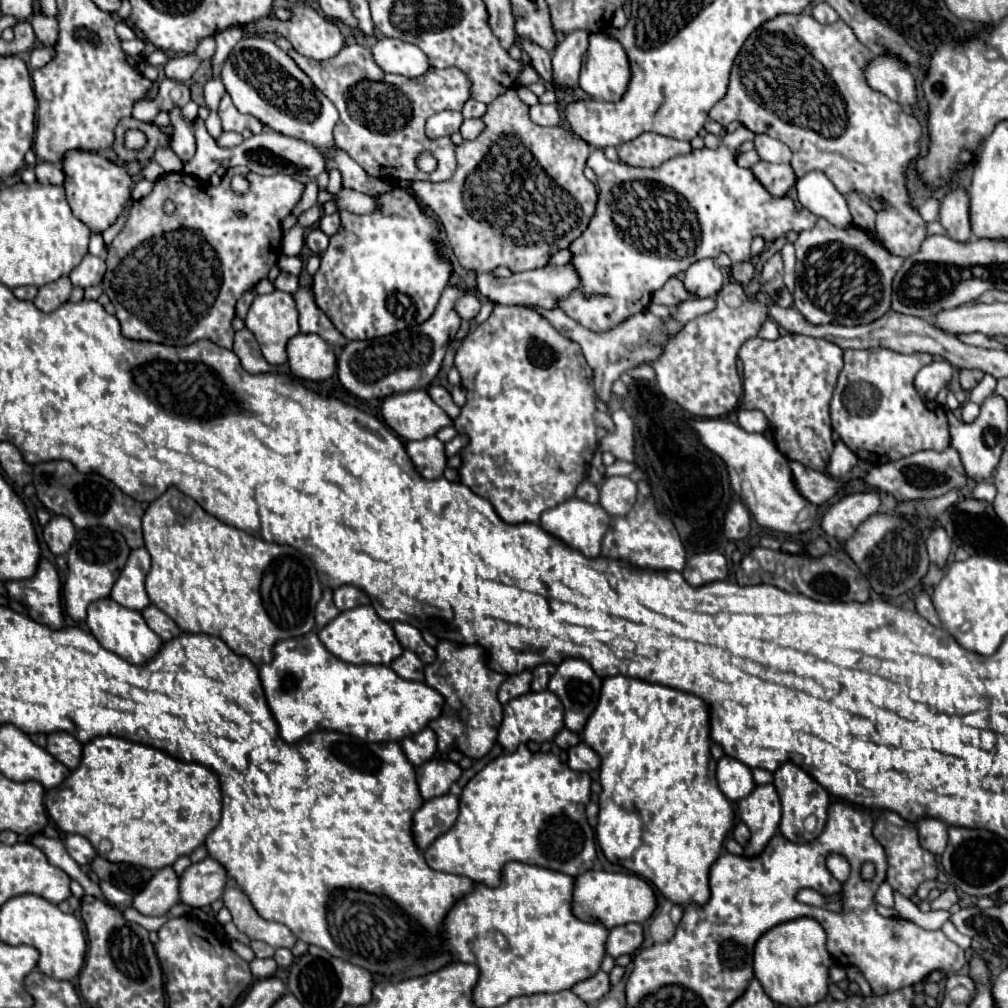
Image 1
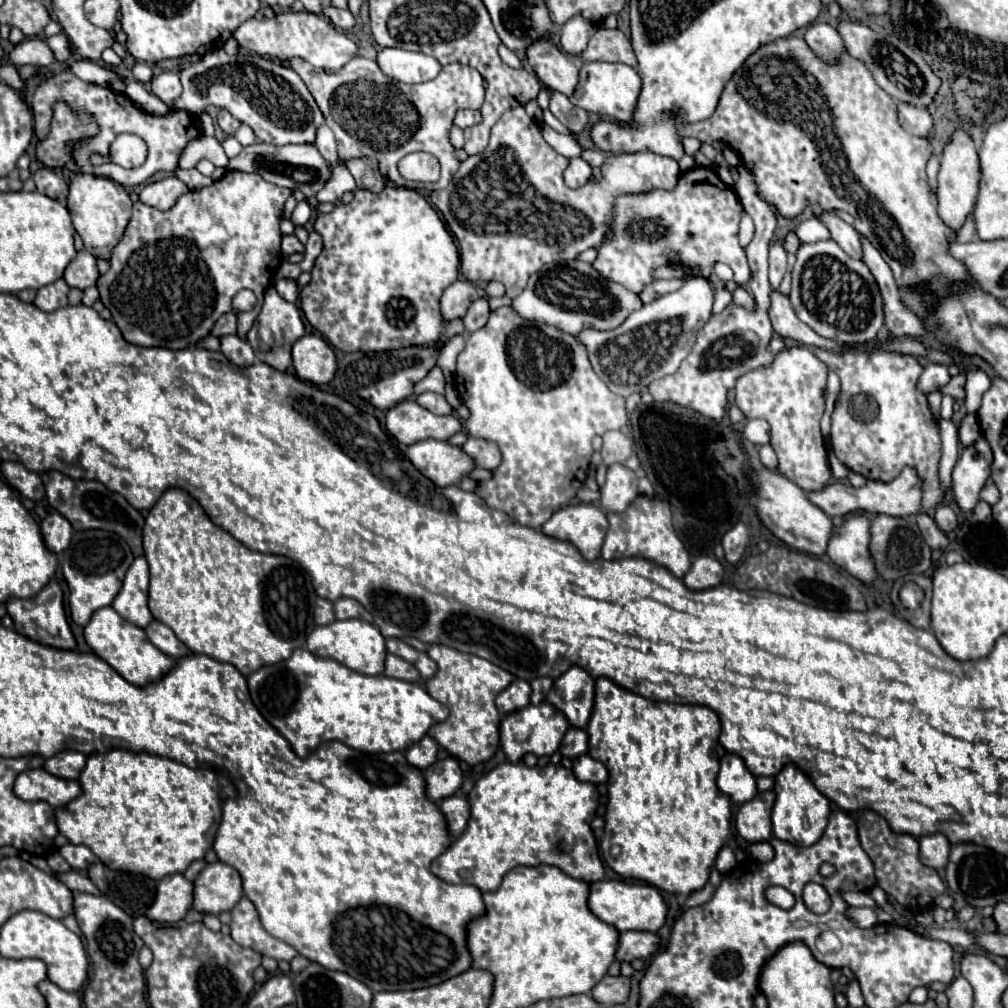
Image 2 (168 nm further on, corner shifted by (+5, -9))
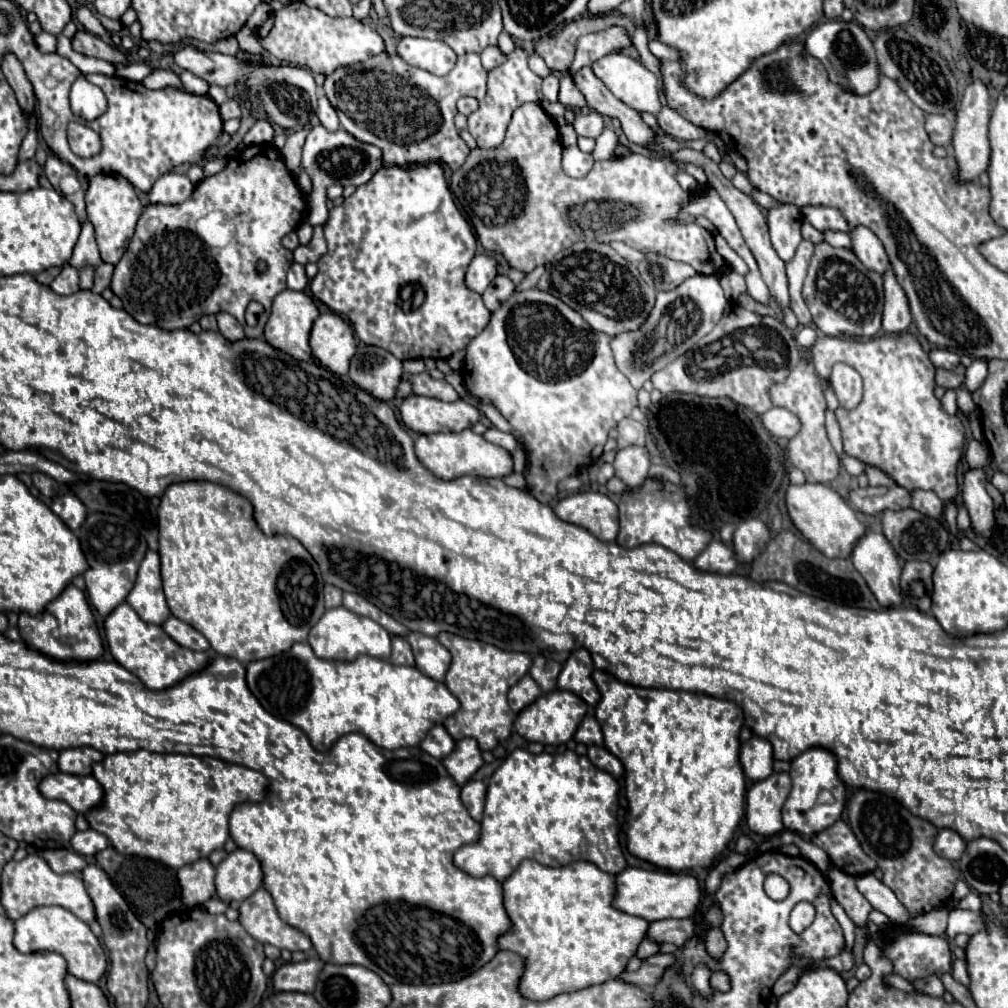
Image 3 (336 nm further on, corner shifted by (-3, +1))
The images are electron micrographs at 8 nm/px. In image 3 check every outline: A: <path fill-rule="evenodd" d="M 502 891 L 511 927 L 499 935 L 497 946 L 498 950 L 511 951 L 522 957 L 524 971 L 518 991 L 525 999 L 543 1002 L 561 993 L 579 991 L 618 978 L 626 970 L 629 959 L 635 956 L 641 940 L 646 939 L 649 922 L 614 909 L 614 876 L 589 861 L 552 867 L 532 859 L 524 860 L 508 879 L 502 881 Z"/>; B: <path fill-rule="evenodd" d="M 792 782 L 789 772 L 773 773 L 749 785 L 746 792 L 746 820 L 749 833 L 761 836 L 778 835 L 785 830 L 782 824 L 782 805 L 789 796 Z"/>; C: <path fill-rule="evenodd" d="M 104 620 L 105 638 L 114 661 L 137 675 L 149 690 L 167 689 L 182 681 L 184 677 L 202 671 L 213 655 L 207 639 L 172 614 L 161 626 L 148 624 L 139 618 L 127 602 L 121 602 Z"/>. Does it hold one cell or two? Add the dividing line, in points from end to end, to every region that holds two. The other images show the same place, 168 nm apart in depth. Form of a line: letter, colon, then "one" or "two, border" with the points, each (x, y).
A: one
B: one
C: two, border (160, 627), (182, 646), (198, 651), (210, 650)

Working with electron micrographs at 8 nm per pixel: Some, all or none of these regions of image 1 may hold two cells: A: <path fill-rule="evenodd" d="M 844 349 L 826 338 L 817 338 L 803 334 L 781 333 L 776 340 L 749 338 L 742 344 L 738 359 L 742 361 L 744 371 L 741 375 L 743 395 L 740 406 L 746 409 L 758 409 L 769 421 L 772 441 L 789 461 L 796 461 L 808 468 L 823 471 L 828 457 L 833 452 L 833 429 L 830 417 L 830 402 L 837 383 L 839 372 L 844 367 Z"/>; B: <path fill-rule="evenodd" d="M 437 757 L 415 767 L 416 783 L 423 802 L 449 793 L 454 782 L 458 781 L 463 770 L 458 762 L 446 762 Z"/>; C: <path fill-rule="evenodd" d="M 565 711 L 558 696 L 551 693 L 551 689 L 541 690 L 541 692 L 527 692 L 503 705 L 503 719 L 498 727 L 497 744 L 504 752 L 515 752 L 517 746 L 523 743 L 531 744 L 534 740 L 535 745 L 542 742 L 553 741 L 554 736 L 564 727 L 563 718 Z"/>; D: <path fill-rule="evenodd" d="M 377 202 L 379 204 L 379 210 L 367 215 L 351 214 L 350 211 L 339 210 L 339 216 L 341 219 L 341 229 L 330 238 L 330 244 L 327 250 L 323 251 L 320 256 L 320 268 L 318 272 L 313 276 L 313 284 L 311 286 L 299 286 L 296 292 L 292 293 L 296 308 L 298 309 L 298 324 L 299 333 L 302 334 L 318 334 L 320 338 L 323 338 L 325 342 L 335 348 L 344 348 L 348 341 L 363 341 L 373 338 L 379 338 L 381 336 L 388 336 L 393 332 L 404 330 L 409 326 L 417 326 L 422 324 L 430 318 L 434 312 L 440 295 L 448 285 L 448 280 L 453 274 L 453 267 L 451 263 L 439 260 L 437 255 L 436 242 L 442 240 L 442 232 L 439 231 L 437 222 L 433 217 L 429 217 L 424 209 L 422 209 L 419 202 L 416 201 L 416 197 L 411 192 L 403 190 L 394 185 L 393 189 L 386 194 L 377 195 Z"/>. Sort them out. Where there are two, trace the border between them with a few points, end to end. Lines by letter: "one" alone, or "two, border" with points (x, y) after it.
A: one
B: one
C: one
D: two, border (312, 284), (315, 303), (331, 323), (349, 340)

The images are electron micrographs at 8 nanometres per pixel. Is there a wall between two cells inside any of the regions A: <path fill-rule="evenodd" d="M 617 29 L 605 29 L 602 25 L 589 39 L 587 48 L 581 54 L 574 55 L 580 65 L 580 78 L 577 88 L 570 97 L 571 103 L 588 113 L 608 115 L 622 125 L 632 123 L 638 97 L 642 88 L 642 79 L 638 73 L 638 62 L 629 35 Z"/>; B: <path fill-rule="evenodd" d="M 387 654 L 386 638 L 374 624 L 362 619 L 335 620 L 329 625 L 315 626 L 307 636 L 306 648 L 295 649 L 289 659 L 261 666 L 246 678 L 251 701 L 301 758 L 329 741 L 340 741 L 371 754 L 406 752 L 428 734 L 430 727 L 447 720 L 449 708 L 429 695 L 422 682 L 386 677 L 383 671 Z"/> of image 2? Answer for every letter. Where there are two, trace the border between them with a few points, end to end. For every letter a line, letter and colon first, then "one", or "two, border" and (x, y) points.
A: two, border (580, 65), (592, 60), (603, 60), (623, 62), (636, 69)
B: two, border (306, 647), (317, 656), (334, 658), (358, 672), (382, 674)

